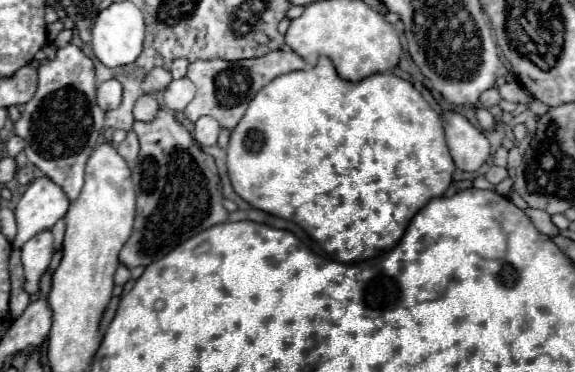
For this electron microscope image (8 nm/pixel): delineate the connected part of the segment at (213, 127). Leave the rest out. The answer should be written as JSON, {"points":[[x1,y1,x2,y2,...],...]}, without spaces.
{"points":[[199,117,195,121,195,129,193,135,197,139,197,143,201,147,209,147,217,143,217,135,219,135,219,123,213,117]]}

